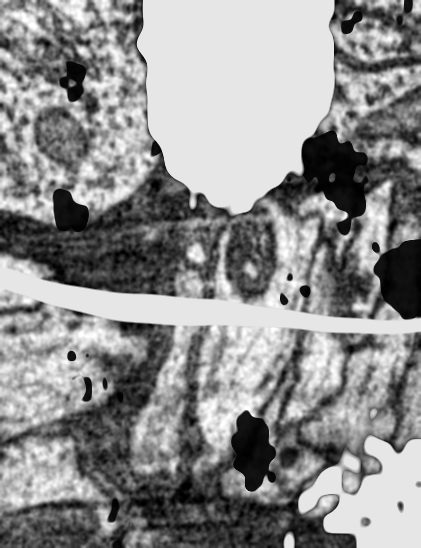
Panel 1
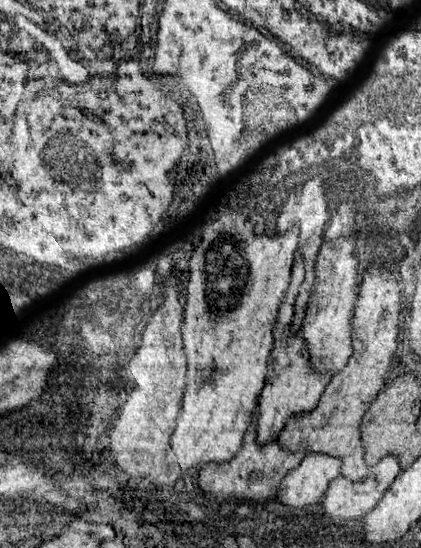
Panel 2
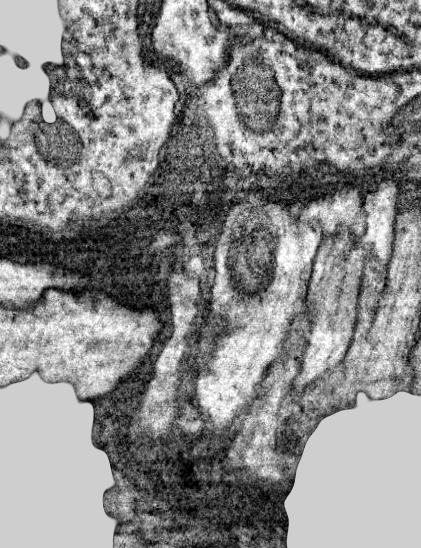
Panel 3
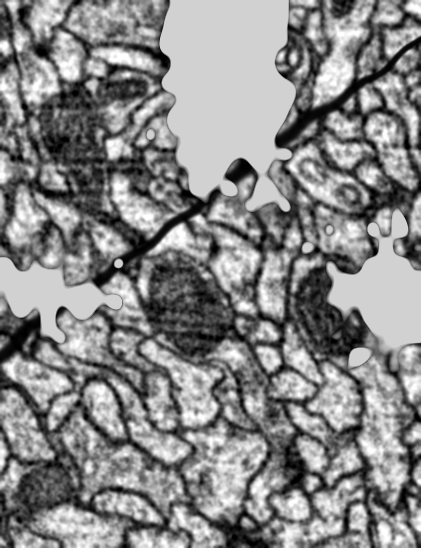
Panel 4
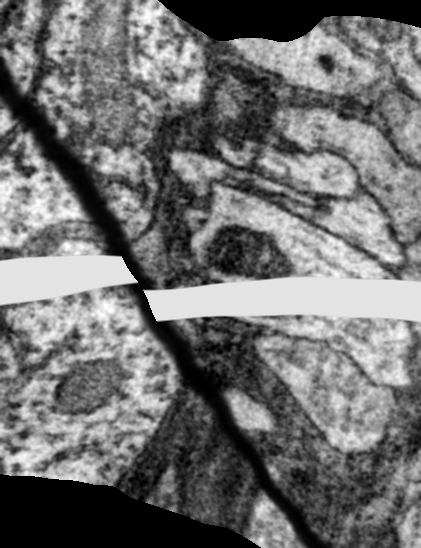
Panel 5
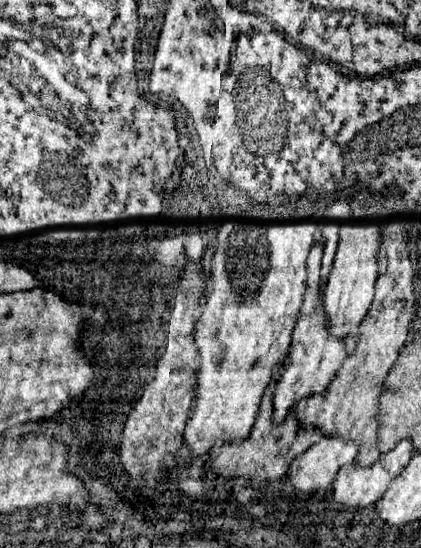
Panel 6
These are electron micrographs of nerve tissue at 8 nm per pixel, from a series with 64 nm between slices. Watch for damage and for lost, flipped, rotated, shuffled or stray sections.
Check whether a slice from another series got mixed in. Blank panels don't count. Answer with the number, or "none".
4

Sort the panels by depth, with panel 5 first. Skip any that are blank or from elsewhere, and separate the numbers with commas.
5, 2, 6, 1, 3

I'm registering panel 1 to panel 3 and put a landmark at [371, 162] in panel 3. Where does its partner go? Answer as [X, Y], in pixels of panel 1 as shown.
[372, 152]

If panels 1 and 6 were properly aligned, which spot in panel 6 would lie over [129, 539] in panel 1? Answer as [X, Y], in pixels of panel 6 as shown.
[128, 533]

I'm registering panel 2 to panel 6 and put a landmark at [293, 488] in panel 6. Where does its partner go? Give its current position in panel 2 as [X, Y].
[285, 497]

